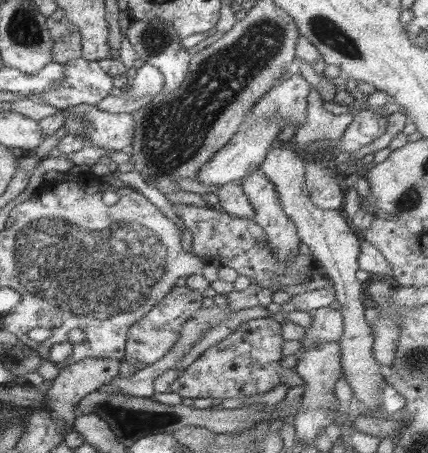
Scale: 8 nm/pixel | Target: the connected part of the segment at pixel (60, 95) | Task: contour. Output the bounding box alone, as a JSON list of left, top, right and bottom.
[38,58,114,110]

